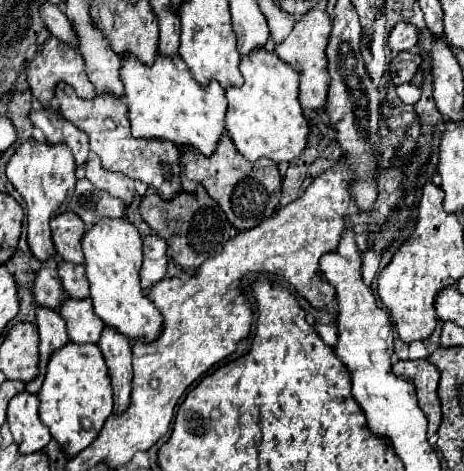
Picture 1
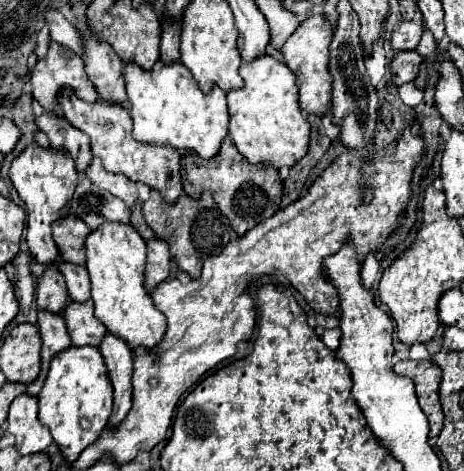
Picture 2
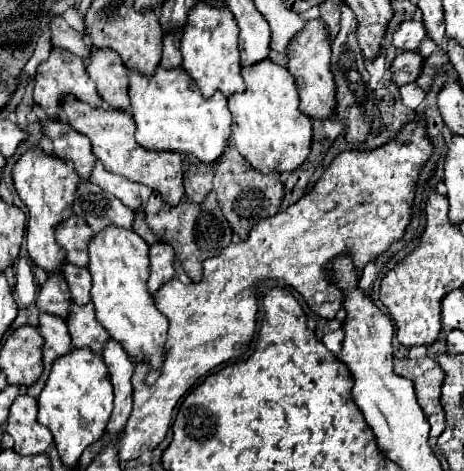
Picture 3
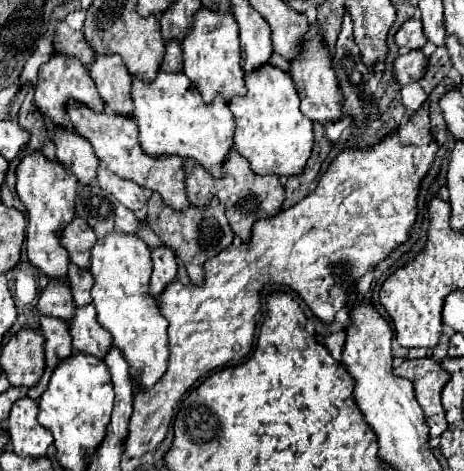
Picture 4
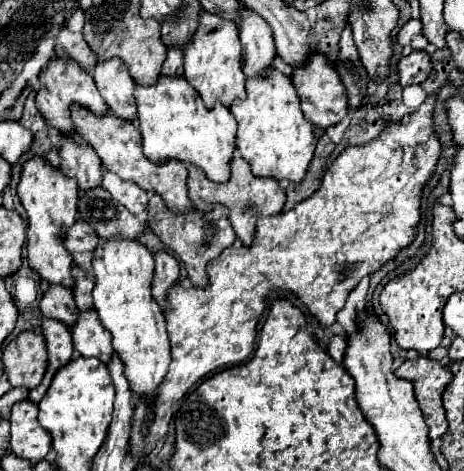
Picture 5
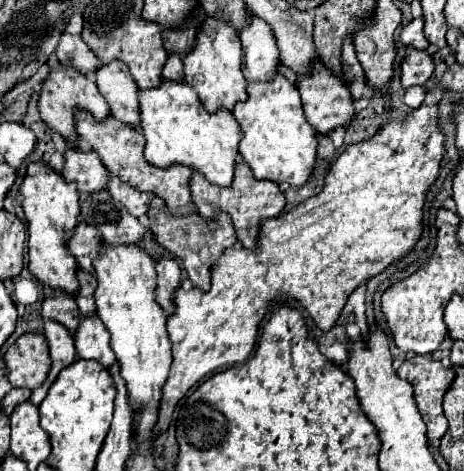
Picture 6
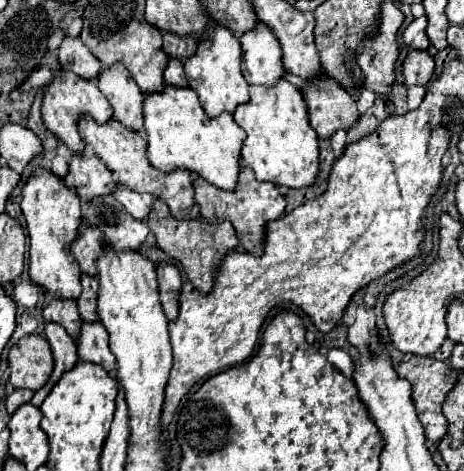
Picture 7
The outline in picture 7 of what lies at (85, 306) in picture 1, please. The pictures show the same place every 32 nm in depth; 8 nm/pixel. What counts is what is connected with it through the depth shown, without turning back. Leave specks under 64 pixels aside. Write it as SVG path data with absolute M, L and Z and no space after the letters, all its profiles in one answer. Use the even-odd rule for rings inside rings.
M100 320L82 322L82 330L80 330L80 336L76 340L76 346L78 346L80 360L100 364L110 374L116 368L116 360L108 348L108 332L100 324Z

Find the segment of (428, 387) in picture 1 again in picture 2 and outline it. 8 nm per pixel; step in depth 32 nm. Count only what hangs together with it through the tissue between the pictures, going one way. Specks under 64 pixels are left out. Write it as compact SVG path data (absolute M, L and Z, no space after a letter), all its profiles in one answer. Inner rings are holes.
M402 360L394 366L394 372L400 376L408 376L416 384L416 396L420 408L428 416L430 436L436 436L442 428L444 414L438 400L438 384L440 384L440 368L430 360Z

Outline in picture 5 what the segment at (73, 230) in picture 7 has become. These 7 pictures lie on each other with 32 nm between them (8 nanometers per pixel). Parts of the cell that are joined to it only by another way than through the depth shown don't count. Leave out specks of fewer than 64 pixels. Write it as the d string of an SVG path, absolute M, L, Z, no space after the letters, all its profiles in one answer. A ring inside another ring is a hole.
M32 156L22 164L20 172L20 182L18 182L18 196L22 206L26 208L28 216L28 262L30 268L40 274L40 278L52 282L52 284L62 284L72 288L72 276L70 276L70 266L72 266L72 256L68 250L62 246L62 238L68 226L74 224L76 220L76 200L78 200L78 184L64 176L64 172L58 166L52 166L48 160L40 156Z

